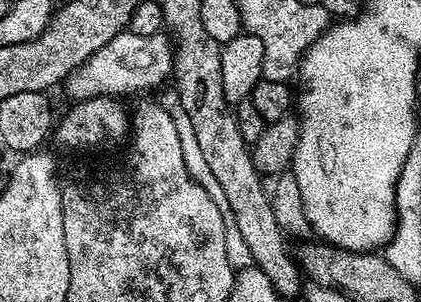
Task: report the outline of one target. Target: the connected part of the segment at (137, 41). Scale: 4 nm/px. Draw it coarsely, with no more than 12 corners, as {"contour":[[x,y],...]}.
{"contour":[[168,33],[116,34],[63,83],[74,103],[153,90]]}

